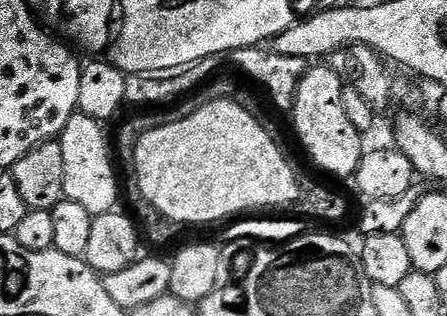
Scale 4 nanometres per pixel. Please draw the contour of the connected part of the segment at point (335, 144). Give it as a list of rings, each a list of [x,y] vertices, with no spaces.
[[[330,66],[309,67],[306,78],[302,80],[296,95],[296,105],[292,108],[290,119],[296,127],[296,136],[308,156],[324,172],[332,176],[355,177],[360,159],[364,156],[365,137],[354,130],[344,101],[345,79]]]

